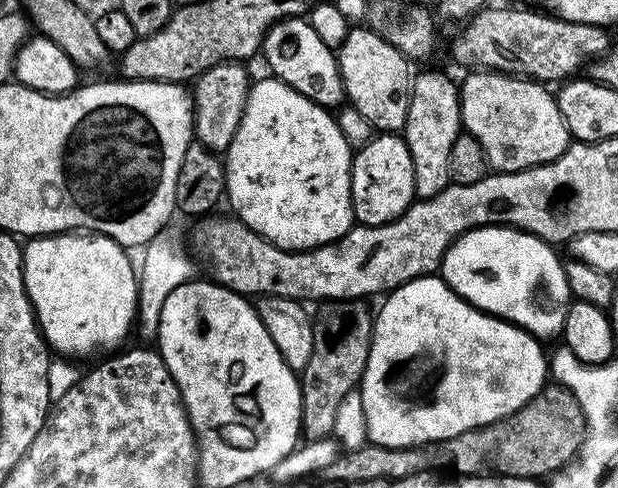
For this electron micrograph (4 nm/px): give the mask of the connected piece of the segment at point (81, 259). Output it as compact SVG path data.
M57 234L29 239L23 249L26 294L36 312L44 342L53 353L74 358L72 356L88 356L103 348L116 350L125 343L123 340L137 317L138 272L134 264L132 268L132 260L128 257L131 255L124 245L99 234Z

